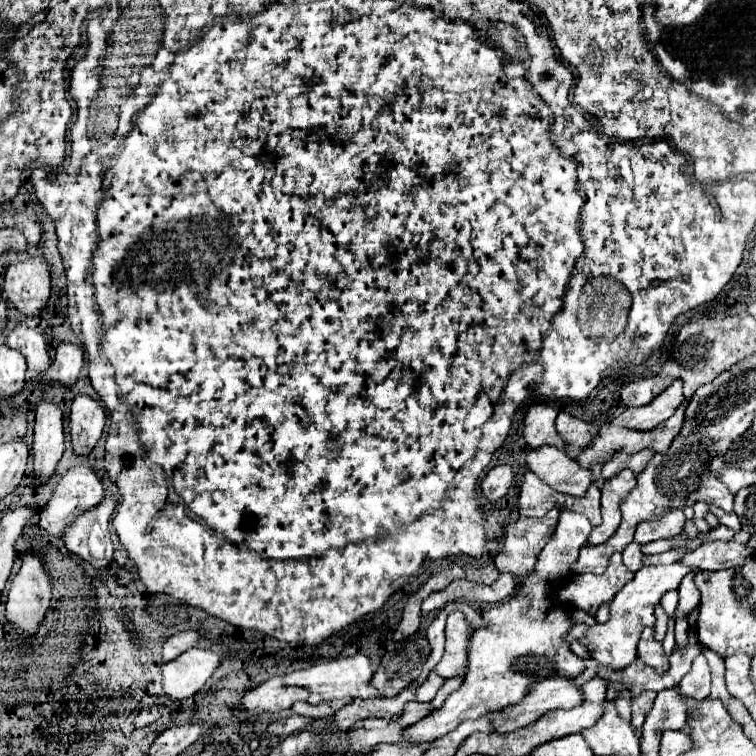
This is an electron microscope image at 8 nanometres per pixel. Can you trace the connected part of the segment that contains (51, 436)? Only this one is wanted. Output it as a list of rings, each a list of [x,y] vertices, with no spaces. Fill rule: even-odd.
[[[41,397],[35,411],[35,435],[33,435],[33,475],[39,485],[47,483],[57,473],[57,463],[63,455],[63,413],[61,409]]]

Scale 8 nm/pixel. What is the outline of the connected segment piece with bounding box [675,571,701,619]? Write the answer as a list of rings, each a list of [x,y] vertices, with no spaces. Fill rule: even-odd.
[[[695,571],[687,573],[685,579],[681,581],[679,589],[677,589],[677,591],[679,591],[679,605],[677,605],[677,609],[675,609],[675,617],[677,617],[677,619],[679,619],[679,617],[687,617],[687,615],[697,607],[697,599],[701,597],[701,593],[699,593],[693,577],[695,577]]]

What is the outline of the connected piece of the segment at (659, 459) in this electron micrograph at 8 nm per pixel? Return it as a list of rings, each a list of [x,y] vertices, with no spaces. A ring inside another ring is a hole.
[[[675,437],[669,451],[657,453],[651,459],[647,469],[637,477],[637,487],[633,489],[633,493],[629,493],[625,497],[625,501],[621,501],[623,519],[621,519],[621,525],[615,531],[615,535],[601,545],[585,543],[581,547],[579,559],[573,563],[571,569],[575,573],[595,573],[595,575],[605,573],[611,555],[615,551],[623,551],[633,541],[637,523],[663,517],[671,509],[685,509],[685,507],[693,507],[697,501],[705,501],[705,503],[713,503],[725,511],[733,511],[733,495],[729,493],[729,489],[725,489],[725,485],[721,481],[711,477],[709,461],[711,459],[709,459],[709,453],[705,453],[705,441],[689,441],[683,437]]]

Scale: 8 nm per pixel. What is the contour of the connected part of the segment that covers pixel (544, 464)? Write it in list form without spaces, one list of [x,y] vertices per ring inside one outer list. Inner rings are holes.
[[[543,445],[527,451],[527,467],[555,491],[573,497],[585,497],[587,487],[591,485],[589,471],[557,447]]]

